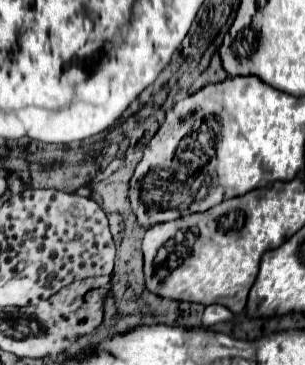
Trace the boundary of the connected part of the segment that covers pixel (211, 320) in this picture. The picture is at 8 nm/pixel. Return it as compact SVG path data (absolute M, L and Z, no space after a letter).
M211 305L211 307L207 307L205 313L203 313L203 323L205 323L205 327L211 327L211 325L215 325L215 323L227 323L227 321L231 321L231 319L233 319L233 313L227 311L227 309L221 307L221 305Z

